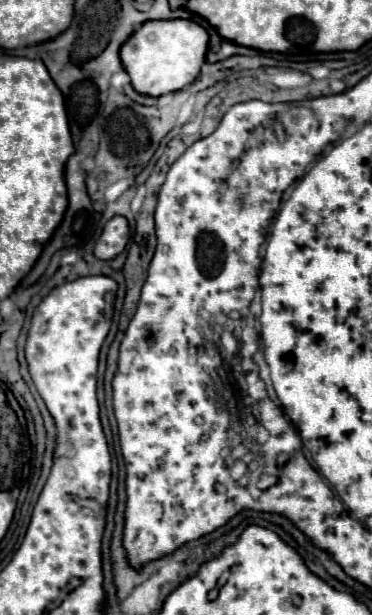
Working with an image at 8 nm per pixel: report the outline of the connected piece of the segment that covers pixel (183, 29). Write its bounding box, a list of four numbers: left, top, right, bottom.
[120,19,208,97]

